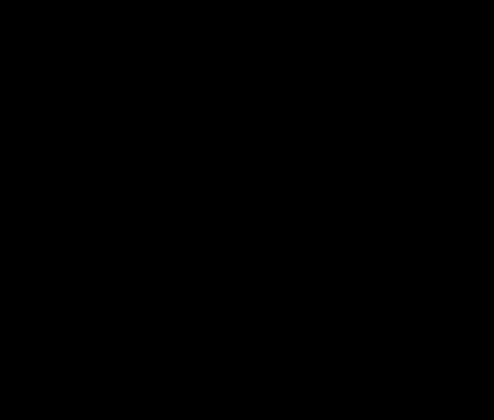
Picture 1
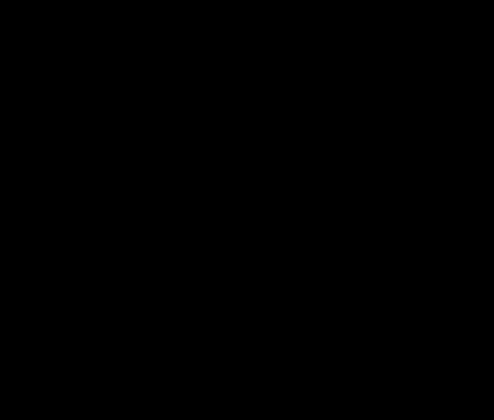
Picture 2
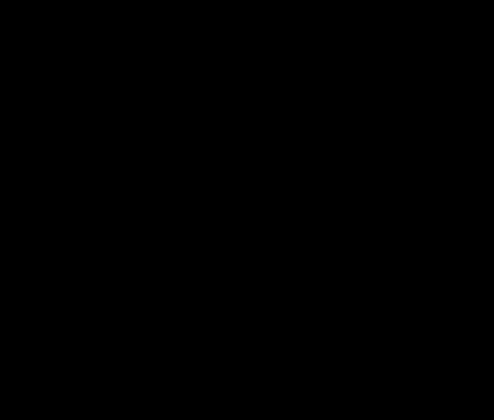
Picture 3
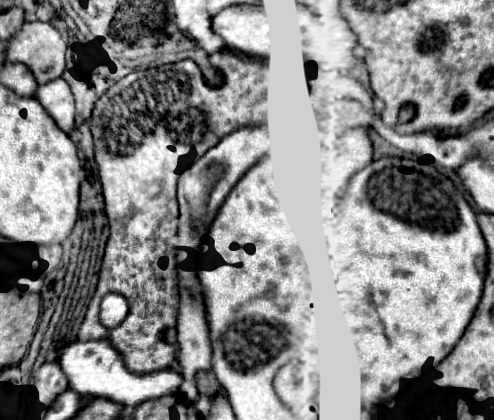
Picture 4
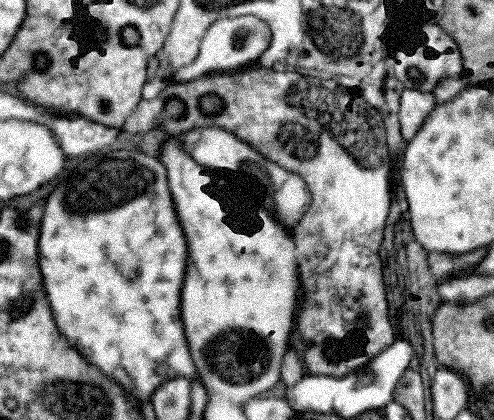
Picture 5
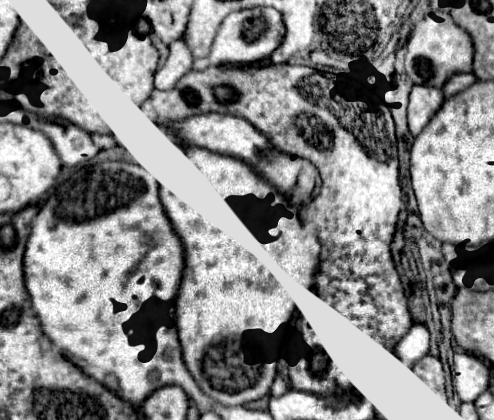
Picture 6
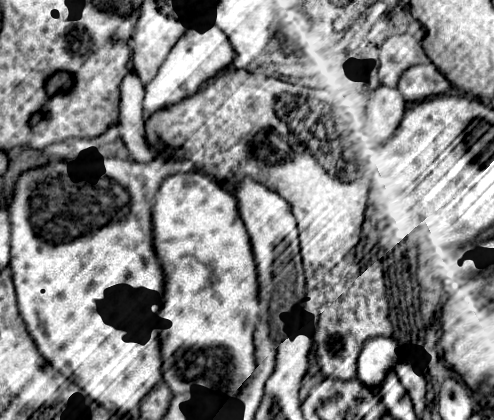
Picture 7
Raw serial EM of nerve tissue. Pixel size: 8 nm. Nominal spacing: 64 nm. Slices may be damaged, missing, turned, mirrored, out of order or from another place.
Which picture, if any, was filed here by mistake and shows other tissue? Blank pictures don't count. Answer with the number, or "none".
none

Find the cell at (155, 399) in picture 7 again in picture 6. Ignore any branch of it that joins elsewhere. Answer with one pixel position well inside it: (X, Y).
(165, 412)

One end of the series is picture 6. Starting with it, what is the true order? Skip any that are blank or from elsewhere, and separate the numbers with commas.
6, 5, 4, 7

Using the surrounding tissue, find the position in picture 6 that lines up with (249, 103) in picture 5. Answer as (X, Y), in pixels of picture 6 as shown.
(262, 92)

